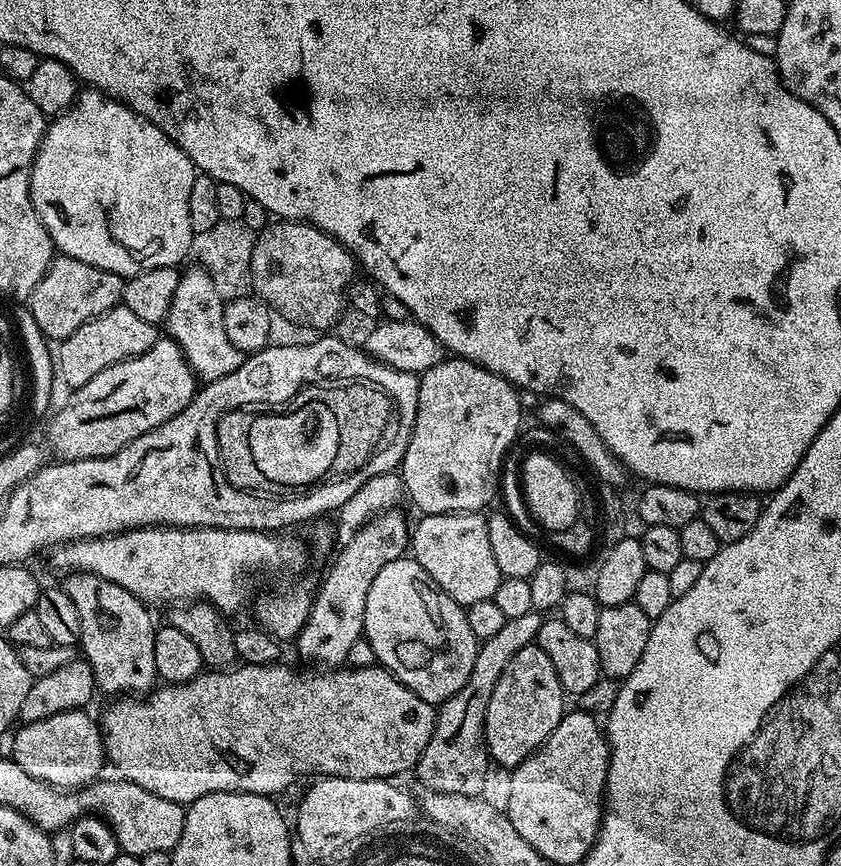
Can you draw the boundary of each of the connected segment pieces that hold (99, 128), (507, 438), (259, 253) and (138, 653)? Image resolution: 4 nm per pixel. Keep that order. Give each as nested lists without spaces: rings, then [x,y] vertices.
[[[84,91],[79,93],[71,107],[61,112],[45,127],[44,137],[32,163],[30,198],[38,218],[50,234],[53,249],[61,256],[78,258],[78,262],[98,266],[98,270],[110,270],[125,278],[155,268],[177,267],[181,263],[179,260],[186,254],[188,256],[192,247],[194,233],[190,226],[190,186],[194,186],[194,178],[198,174],[196,165],[170,137],[158,130],[158,126],[151,124],[144,116],[139,116],[134,109],[128,108],[113,96],[107,96],[105,92]]]
[[[445,358],[438,366],[430,366],[430,370],[419,373],[419,378],[418,414],[406,446],[404,463],[398,469],[404,477],[407,499],[412,499],[421,513],[430,516],[487,509],[500,484],[504,455],[520,432],[521,393],[506,378],[459,358]]]
[[[272,222],[269,228],[259,229],[256,245],[252,251],[252,278],[250,281],[251,287],[254,289],[255,295],[263,300],[268,305],[269,309],[277,317],[285,316],[292,324],[301,324],[304,328],[327,328],[331,329],[336,321],[344,315],[346,311],[346,293],[349,291],[350,285],[353,283],[354,277],[358,272],[358,265],[352,258],[351,252],[344,247],[343,244],[333,238],[330,234],[323,232],[321,228],[316,228],[314,225],[307,222]]]
[[[74,572],[63,577],[64,593],[74,602],[74,610],[78,610],[80,623],[79,647],[84,648],[83,659],[88,661],[96,679],[96,687],[101,693],[109,692],[109,697],[116,698],[121,694],[148,694],[157,683],[156,667],[154,666],[154,638],[156,637],[157,621],[152,621],[149,605],[143,604],[130,590],[122,590],[114,582],[101,576],[93,576],[90,572]]]

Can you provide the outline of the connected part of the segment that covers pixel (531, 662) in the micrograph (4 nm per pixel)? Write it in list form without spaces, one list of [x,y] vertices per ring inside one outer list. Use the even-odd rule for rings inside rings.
[[[535,642],[518,650],[518,654],[510,658],[510,666],[502,670],[502,678],[498,678],[498,686],[494,686],[494,694],[490,694],[490,702],[486,706],[484,741],[488,747],[491,763],[501,764],[505,770],[511,770],[517,768],[531,752],[541,748],[565,714],[564,700],[566,701],[564,687],[562,682],[558,682],[558,673],[554,671],[549,656]]]

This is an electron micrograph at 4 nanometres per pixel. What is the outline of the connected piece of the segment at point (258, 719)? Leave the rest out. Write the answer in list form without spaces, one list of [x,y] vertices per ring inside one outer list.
[[[277,662],[267,664],[266,666],[254,666],[253,664],[241,663],[239,666],[229,667],[227,670],[204,670],[199,676],[188,680],[184,684],[164,684],[157,687],[151,694],[145,695],[143,698],[116,698],[111,701],[112,705],[104,712],[104,720],[99,721],[100,732],[104,736],[104,755],[107,763],[117,768],[119,775],[125,780],[134,782],[138,786],[142,786],[142,790],[150,790],[150,794],[158,794],[158,798],[166,798],[170,802],[178,802],[185,806],[195,802],[198,798],[202,798],[206,794],[214,794],[215,792],[249,792],[250,794],[258,794],[259,796],[275,797],[276,792],[284,792],[299,776],[311,777],[313,774],[319,774],[321,777],[337,776],[338,778],[358,778],[359,780],[386,780],[389,778],[400,778],[403,772],[411,773],[415,769],[416,764],[420,760],[420,756],[426,750],[426,742],[430,742],[432,731],[436,725],[437,709],[433,705],[427,704],[422,698],[418,698],[418,694],[414,694],[406,686],[402,686],[402,682],[398,682],[392,673],[379,666],[371,668],[354,668],[351,666],[337,666],[331,670],[308,670],[312,672],[295,672],[292,668],[283,668],[283,663]]]

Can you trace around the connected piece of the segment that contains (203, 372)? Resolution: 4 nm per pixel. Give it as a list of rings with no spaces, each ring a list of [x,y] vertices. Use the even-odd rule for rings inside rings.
[[[194,266],[181,275],[163,327],[168,328],[167,335],[182,350],[197,381],[226,378],[226,374],[234,374],[234,370],[238,370],[246,358],[245,352],[238,350],[238,346],[226,338],[226,326],[222,326],[225,303],[224,297],[215,288],[211,274],[204,267]]]

